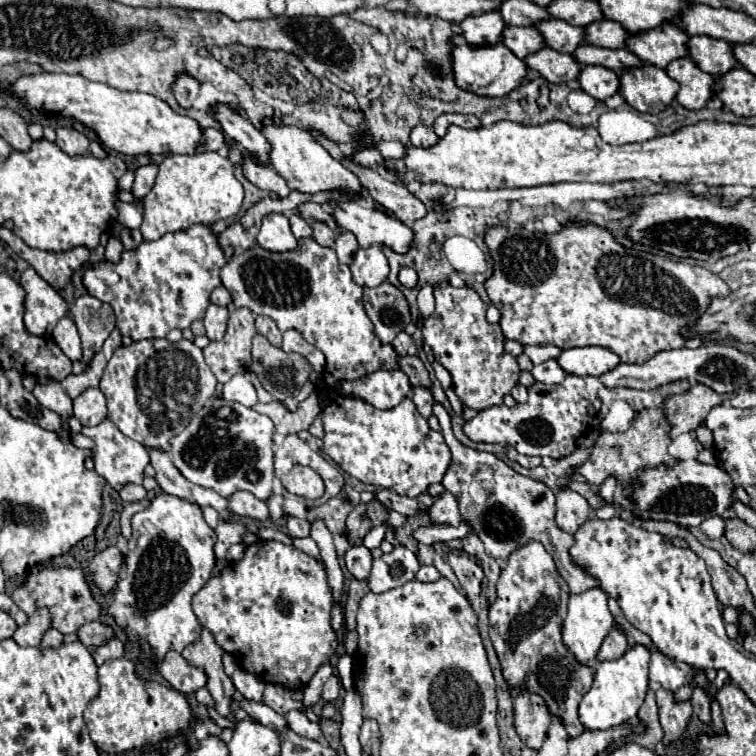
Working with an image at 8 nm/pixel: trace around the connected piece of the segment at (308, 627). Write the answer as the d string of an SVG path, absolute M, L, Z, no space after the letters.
M256 541L248 545L240 561L228 563L218 577L210 577L192 599L192 609L200 625L236 659L240 669L264 683L282 685L286 689L304 689L316 671L334 657L338 637L332 629L332 607L334 597L324 565L294 545L284 545L280 541Z

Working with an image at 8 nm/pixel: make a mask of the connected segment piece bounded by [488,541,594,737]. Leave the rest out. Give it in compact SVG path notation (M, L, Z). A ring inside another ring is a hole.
M528 541L528 545L522 545L508 557L508 567L502 571L498 581L498 597L490 607L490 639L494 643L494 649L500 657L500 663L504 667L504 677L510 687L518 687L526 683L528 689L536 691L544 697L548 709L562 717L568 735L576 737L584 731L582 723L578 721L578 703L582 695L592 687L592 675L594 669L580 665L574 655L564 647L562 643L562 621L566 617L566 603L568 603L568 589L564 589L562 595L562 583L564 579L556 571L556 565L552 557L546 553L546 549L540 545L540 541Z

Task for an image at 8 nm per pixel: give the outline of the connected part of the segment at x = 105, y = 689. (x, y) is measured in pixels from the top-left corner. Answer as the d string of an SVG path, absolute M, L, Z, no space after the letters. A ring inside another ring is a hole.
M112 659L98 667L100 693L88 703L84 721L98 749L110 755L124 755L130 749L150 749L158 741L190 729L190 705L182 693L158 681L144 681L134 673L130 659Z

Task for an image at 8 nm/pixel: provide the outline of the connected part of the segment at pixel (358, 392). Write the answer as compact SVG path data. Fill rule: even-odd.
M374 371L354 381L340 381L334 387L344 397L358 397L376 409L392 409L410 395L410 381L404 371Z

